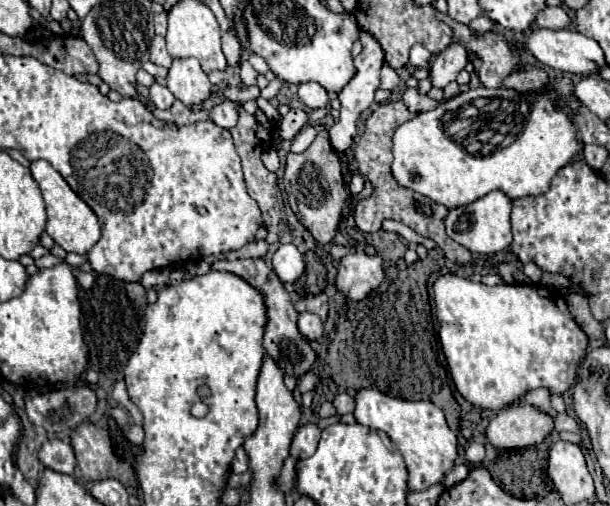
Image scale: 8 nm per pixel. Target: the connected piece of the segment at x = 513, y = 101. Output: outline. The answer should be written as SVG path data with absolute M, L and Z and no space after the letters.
M561 74L551 80L557 82L557 90L547 90L547 94L519 94L505 86L495 90L479 86L461 92L429 112L419 112L393 134L393 178L403 188L419 192L447 208L465 206L499 188L513 200L547 192L557 170L569 164L579 152L577 130L573 114L569 112L571 108L559 108L561 98L575 98L575 82Z

